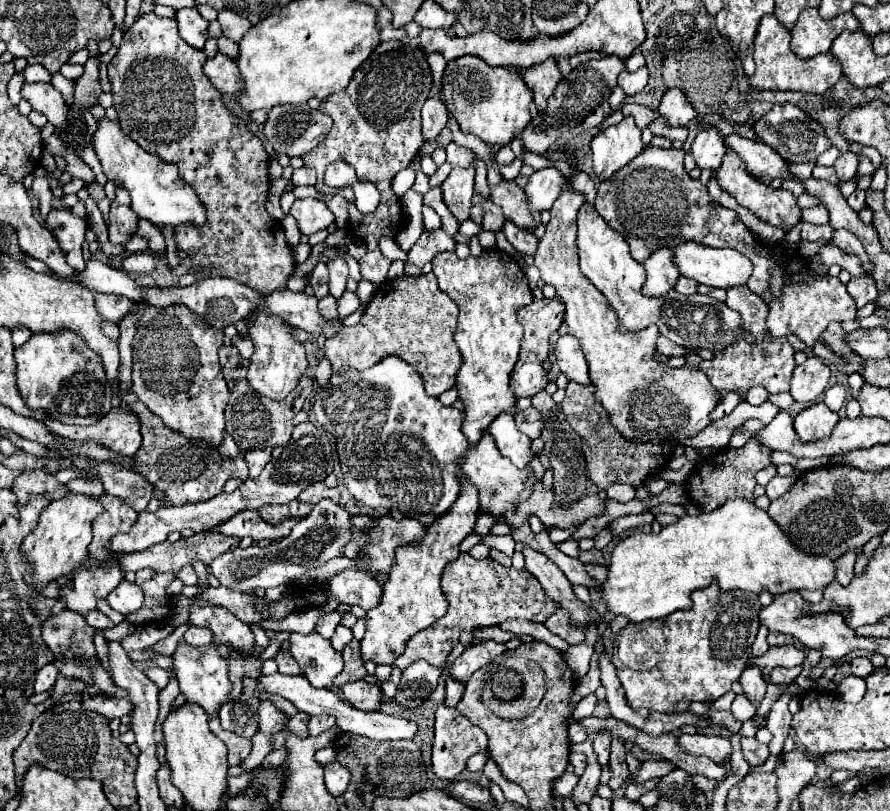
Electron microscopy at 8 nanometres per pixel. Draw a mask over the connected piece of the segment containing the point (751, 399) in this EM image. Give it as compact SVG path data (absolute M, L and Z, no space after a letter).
M751 387L751 389L747 391L745 401L751 403L751 405L761 405L761 403L767 401L767 397L769 397L769 393L767 393L763 387Z

